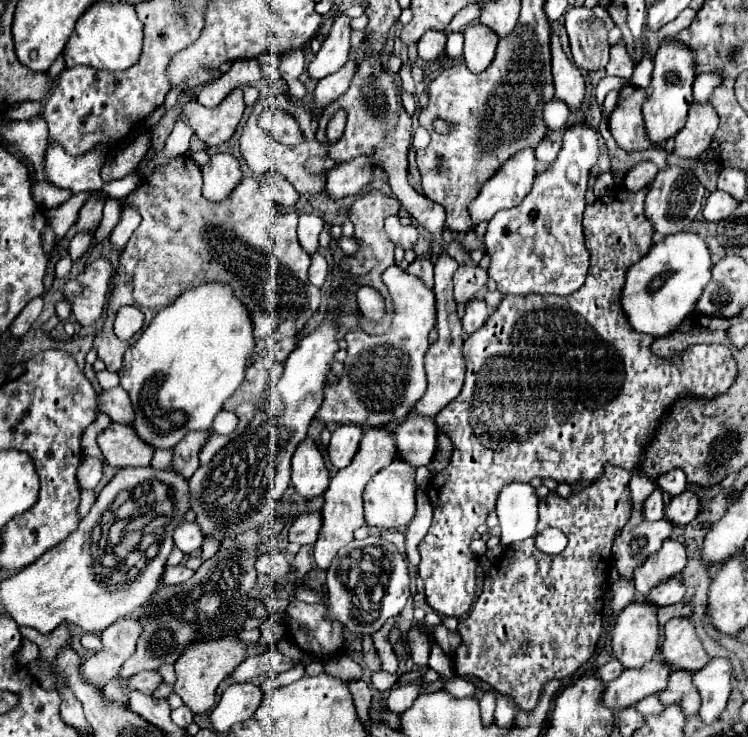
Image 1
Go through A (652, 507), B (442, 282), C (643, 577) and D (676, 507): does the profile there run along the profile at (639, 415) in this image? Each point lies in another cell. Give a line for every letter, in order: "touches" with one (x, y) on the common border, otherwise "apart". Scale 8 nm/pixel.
A: apart
B: touches (463, 382)
C: apart
D: apart

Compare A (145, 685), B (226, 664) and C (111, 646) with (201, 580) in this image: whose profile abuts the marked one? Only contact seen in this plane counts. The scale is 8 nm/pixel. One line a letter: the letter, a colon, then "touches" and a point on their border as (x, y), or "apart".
A: touches (142, 671)
B: touches (202, 642)
C: touches (136, 644)

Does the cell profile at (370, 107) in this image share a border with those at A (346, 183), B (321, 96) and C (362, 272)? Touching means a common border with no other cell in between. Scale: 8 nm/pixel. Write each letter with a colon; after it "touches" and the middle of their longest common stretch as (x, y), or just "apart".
A: touches (360, 155)
B: touches (344, 91)
C: touches (399, 201)

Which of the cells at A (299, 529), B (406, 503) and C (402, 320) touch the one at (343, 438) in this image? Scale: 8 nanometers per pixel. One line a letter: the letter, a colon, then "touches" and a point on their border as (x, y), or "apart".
A: apart
B: apart
C: touches (352, 423)

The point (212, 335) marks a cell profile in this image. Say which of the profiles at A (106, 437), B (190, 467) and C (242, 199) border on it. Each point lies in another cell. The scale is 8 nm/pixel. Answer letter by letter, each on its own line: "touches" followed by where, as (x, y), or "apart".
A: touches (141, 437)
B: touches (188, 433)
C: touches (234, 292)

